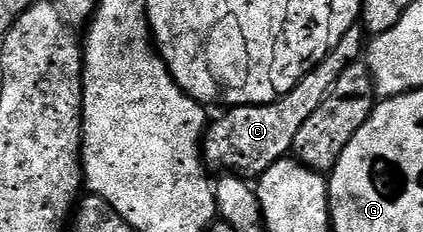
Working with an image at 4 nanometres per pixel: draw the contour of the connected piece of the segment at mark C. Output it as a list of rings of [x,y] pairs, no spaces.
[[[356,24],[341,36],[331,48],[331,53],[325,56],[310,70],[284,98],[269,104],[256,106],[233,106],[224,109],[219,119],[208,125],[201,143],[201,153],[208,167],[216,166],[219,172],[238,172],[240,175],[258,176],[263,174],[277,160],[288,157],[295,149],[297,132],[301,132],[305,120],[321,108],[327,93],[337,84],[337,76],[349,68],[349,64],[360,61],[365,50],[365,31],[362,25]]]

